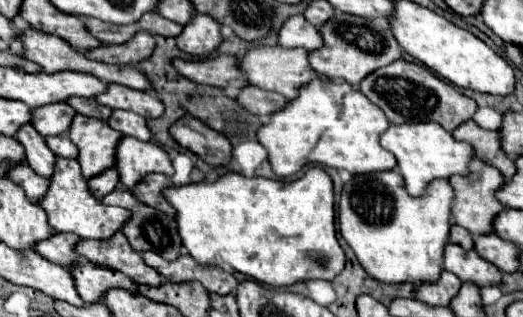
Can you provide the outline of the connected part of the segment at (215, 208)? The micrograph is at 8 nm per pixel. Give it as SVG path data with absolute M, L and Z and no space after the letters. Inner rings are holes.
M310 166L306 174L292 182L270 180L262 176L242 176L226 172L216 182L202 180L184 186L170 186L162 196L176 210L176 224L188 254L202 264L224 262L230 268L272 286L290 286L310 278L332 280L346 262L334 230L334 192L332 180L320 166Z

